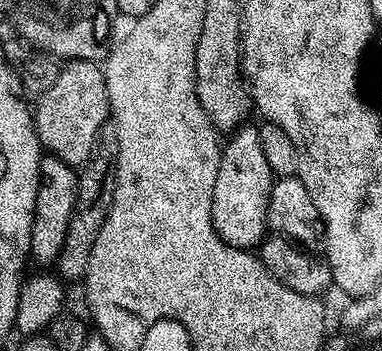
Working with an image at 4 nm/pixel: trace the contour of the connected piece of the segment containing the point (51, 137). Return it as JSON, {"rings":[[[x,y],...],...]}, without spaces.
{"rings":[[[66,60],[59,71],[59,79],[55,79],[36,101],[33,124],[37,127],[42,150],[68,165],[84,165],[99,144],[101,128],[111,117],[104,68],[96,61]]]}

